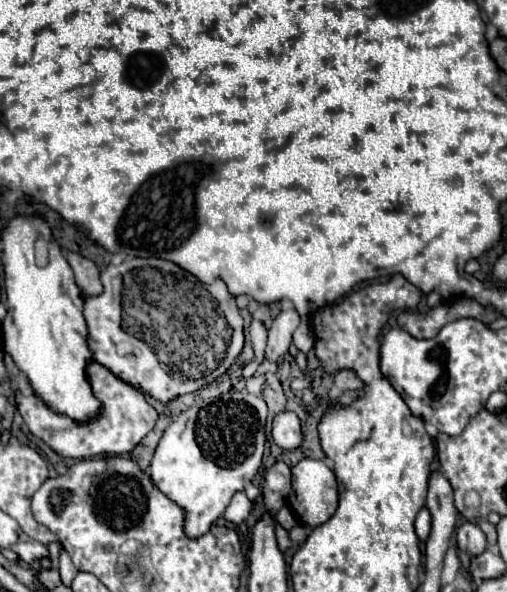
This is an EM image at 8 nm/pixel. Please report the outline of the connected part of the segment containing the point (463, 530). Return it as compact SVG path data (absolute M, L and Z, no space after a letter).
M465 522L457 528L457 546L467 554L477 556L487 548L487 540L477 524Z

